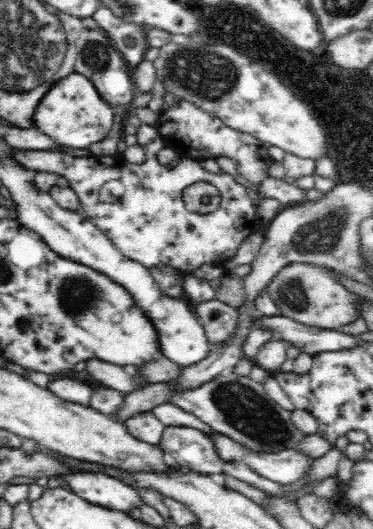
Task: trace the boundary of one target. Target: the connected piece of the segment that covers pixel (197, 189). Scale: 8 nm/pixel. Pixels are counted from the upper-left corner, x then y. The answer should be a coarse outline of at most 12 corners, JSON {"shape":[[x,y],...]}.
{"shape":[[198,181],[185,188],[191,213],[216,212],[224,198],[216,185]]}

